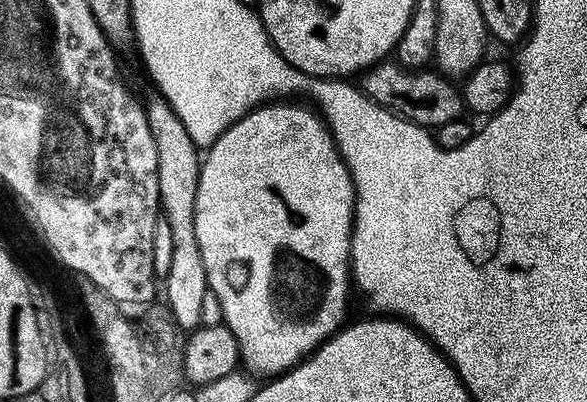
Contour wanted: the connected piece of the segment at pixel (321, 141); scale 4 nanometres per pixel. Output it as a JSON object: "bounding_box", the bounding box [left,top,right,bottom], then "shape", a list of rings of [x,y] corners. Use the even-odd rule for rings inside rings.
{"bounding_box":[194,103,354,379],"shape":[[[267,103],[260,105],[256,109],[251,109],[250,112],[238,120],[235,125],[228,126],[219,137],[214,140],[214,144],[205,150],[204,160],[201,162],[198,171],[198,190],[196,191],[196,207],[194,208],[194,226],[196,227],[196,243],[200,243],[200,259],[204,261],[204,271],[206,272],[206,283],[209,292],[218,300],[218,305],[222,308],[222,313],[226,317],[246,317],[246,329],[238,329],[236,336],[238,338],[238,352],[240,361],[243,366],[247,365],[256,373],[263,373],[263,378],[270,379],[275,375],[281,375],[294,368],[295,365],[306,360],[315,349],[321,346],[322,342],[329,341],[339,329],[343,328],[346,317],[346,300],[352,294],[352,274],[350,271],[350,234],[354,223],[354,184],[350,178],[350,172],[338,154],[338,147],[334,144],[334,136],[330,130],[326,128],[325,121],[313,108],[305,109],[302,103]]]}

